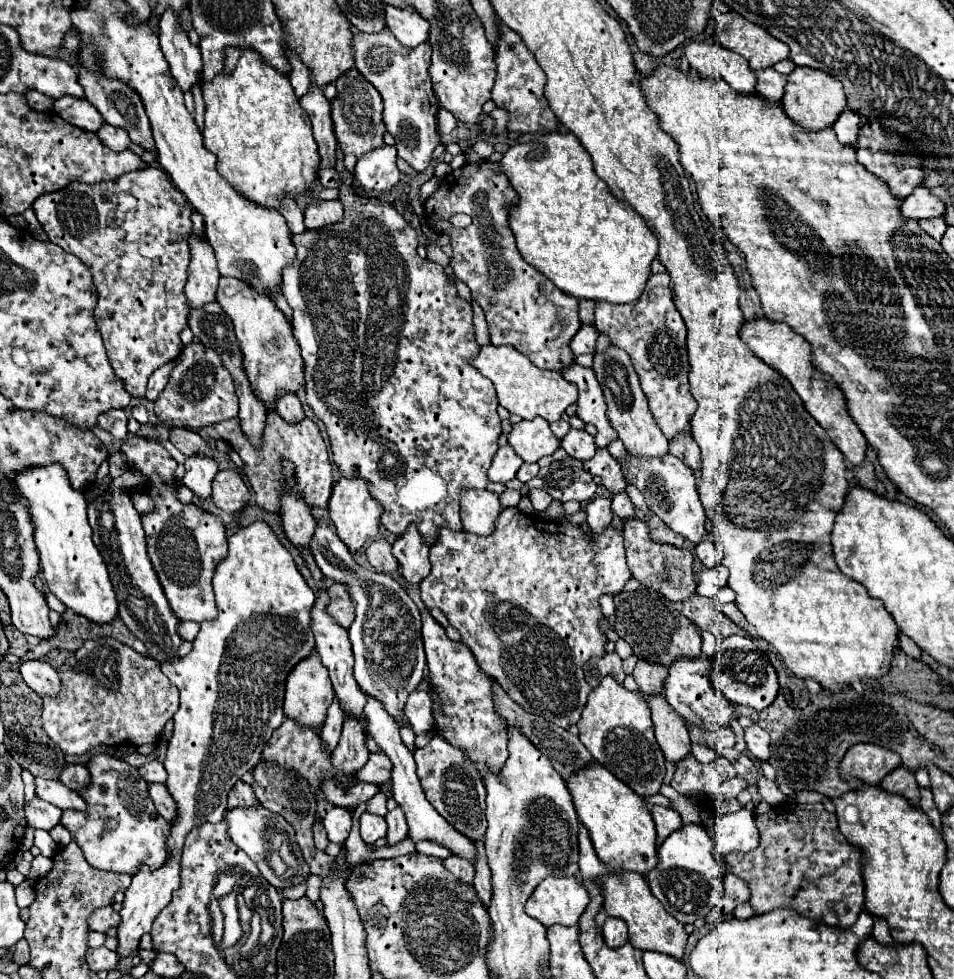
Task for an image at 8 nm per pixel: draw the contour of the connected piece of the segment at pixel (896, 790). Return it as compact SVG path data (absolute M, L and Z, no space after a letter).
M901 766L895 768L889 776L883 778L883 782L879 786L885 792L893 792L893 794L907 798L911 802L911 806L919 808L919 784L907 768L901 768Z

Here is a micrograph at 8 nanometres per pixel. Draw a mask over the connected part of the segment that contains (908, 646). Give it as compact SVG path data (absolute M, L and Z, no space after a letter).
M901 634L901 642L899 642L899 648L905 652L905 654L909 654L909 656L913 656L915 660L921 660L921 648L909 638L909 636L905 636L905 634Z

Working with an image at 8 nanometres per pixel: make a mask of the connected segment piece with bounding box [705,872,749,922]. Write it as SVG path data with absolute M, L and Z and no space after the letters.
M727 872L727 874L725 874L725 894L723 894L719 906L715 906L715 908L707 914L705 920L707 920L707 922L715 922L715 920L719 920L719 916L731 914L735 906L745 904L747 900L749 900L749 888L747 888L747 884L745 884L741 878L737 878L735 874Z

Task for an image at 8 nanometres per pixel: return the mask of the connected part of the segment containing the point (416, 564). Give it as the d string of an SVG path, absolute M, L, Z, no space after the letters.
M411 524L403 536L397 536L393 554L399 560L401 572L409 582L417 584L427 576L427 572L431 572L429 544L425 544L423 536L419 536L415 524Z

